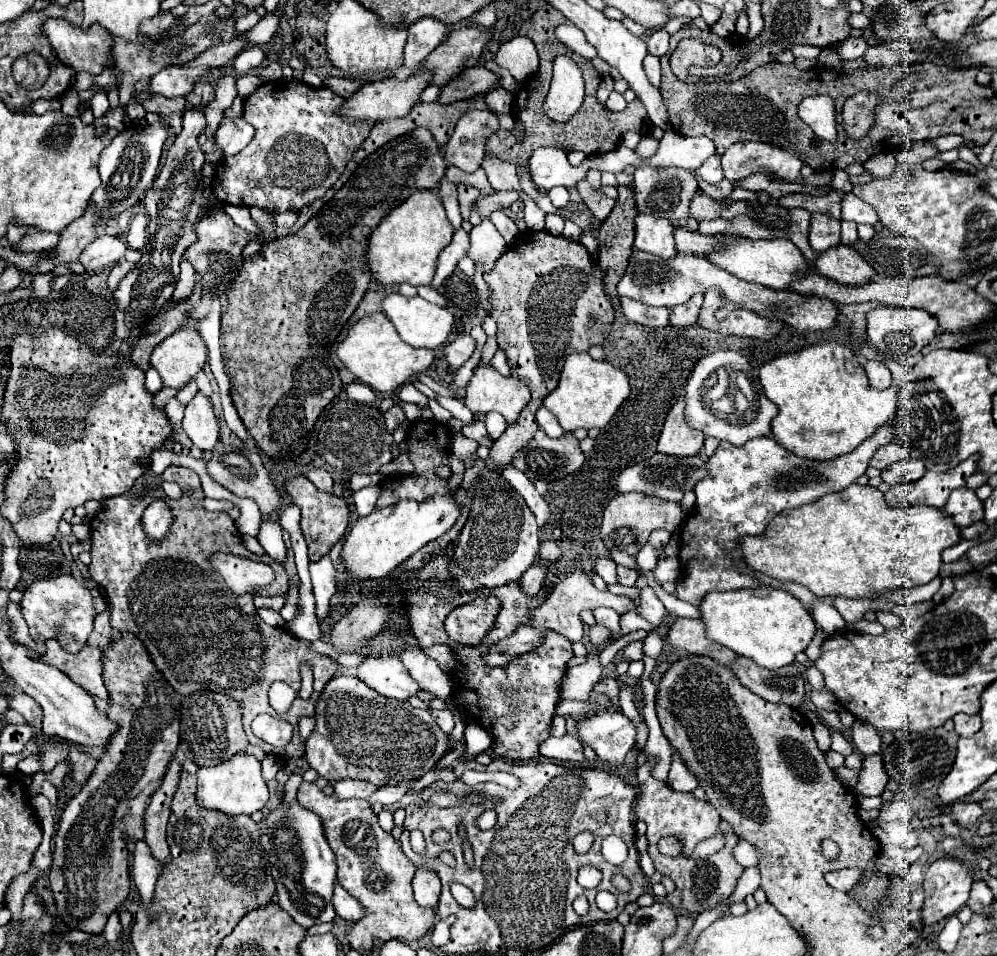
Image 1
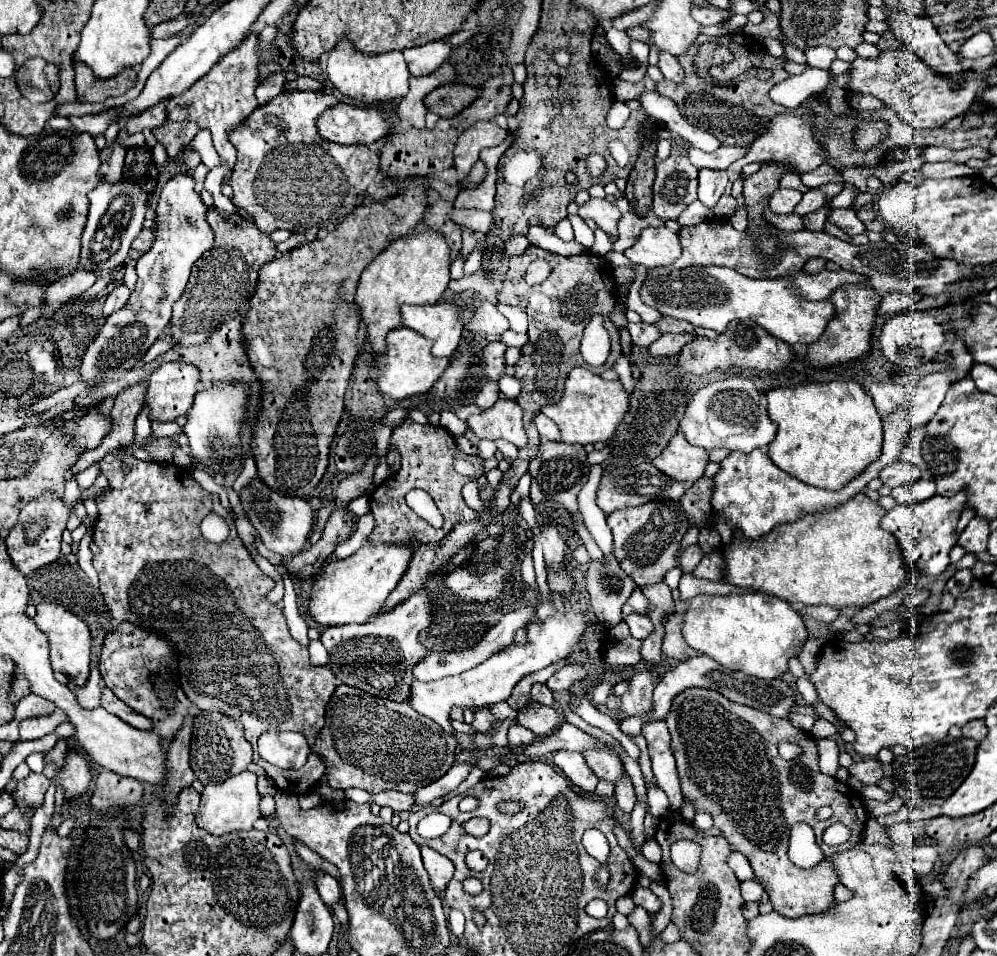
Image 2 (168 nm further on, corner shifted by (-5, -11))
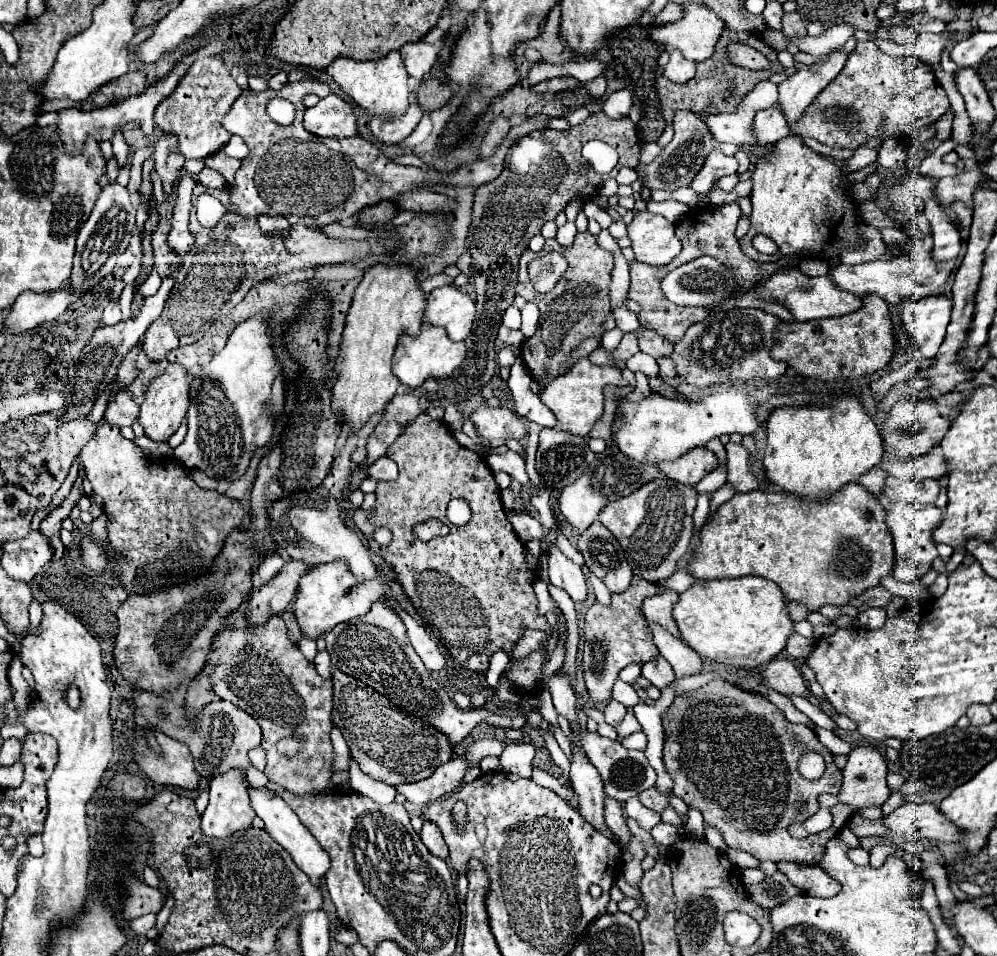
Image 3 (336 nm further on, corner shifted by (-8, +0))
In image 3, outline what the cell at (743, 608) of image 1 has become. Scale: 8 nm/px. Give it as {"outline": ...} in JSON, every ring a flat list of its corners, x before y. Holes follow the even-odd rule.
{"outline":[[756,576,692,584,680,594,674,606,674,620,678,622,682,640,702,658,734,668,766,666,786,648,794,632,784,592,778,584]]}

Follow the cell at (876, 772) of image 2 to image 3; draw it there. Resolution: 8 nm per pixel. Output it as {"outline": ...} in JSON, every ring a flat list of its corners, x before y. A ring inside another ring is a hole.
{"outline":[[854,748,848,754,848,762,842,770,844,784,838,794,840,802,854,804,856,810,866,808,870,804,882,806,890,796,890,788,886,784,886,760,874,748]]}

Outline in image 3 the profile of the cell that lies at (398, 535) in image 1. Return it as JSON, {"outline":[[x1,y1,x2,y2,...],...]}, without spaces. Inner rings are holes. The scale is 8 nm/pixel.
{"outline":[[334,560,328,564,320,564,312,568,306,576,302,576,292,612,296,614,302,634,310,638,318,638,320,634,328,632,340,622,364,616,372,608,374,602,378,602,390,592,390,582,392,582,390,576,386,576,382,570,376,570,376,578,358,582,354,574,350,572,346,560]]}

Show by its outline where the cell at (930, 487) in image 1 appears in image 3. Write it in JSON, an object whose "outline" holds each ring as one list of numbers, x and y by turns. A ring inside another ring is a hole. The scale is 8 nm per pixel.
{"outline":[[894,502,886,514,886,524,894,536,894,548,896,548,896,564,892,570,892,576,900,582,912,582,916,584,932,566,934,558,938,556,936,542,932,540,932,532,936,524,942,520,942,508,928,504,922,508,916,508,906,502]]}

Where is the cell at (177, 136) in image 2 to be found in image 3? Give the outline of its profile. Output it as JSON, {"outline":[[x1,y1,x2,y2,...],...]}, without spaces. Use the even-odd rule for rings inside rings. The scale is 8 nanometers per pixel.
{"outline":[[164,134,158,142,156,142,156,150,154,150,154,160,156,160,156,172,162,180,164,192,172,192,174,184,178,182,178,176,182,172,184,166,184,156,178,152,178,138,172,134]]}

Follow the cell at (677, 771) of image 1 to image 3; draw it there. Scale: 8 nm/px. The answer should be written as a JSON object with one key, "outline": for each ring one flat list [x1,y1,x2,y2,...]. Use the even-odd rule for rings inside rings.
{"outline":[[688,808,688,822,684,826,684,832,688,836,696,836,696,838,704,838,704,828,702,828,704,820,702,820,702,812,698,812,696,808]]}

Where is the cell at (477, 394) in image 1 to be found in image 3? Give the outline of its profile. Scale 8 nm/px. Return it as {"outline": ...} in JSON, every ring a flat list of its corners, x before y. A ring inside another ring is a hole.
{"outline":[[480,406,478,410,472,412,472,422,478,430,478,434,484,440,494,440,494,438,524,438,526,436,526,424,520,420,520,416,506,406,490,408,490,406]]}

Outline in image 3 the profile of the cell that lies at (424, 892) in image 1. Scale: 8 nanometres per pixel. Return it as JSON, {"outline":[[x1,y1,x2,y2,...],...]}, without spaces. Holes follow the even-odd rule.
{"outline":[[424,822,422,830,420,830,420,838,426,844,426,848,430,850,430,854,434,854,438,858,448,858,448,848,446,848,446,842,444,842,438,826]]}

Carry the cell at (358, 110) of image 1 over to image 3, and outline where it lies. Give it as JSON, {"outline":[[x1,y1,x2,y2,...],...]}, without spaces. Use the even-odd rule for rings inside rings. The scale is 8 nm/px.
{"outline":[[338,94,322,98,304,114,304,128,316,136,346,138,358,134,354,106]]}

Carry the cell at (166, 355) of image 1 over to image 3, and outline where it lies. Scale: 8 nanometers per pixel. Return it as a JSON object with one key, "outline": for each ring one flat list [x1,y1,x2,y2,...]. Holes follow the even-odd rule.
{"outline":[[176,362,168,364,164,374,156,376,150,382,150,386,144,394,144,402,140,406,140,416,138,416,138,422,142,424,142,428,150,440,166,442,178,430,178,426,182,424,182,418,186,416,188,404,190,404,188,394,190,394,190,376,188,376,186,368,182,368]]}

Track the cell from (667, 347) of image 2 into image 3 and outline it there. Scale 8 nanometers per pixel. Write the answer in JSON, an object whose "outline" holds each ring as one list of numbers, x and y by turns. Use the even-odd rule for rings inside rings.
{"outline":[[644,330,642,336,638,336,638,346,642,352,650,354,652,358,670,356,674,350,674,342,662,338,658,332,652,332,652,330]]}

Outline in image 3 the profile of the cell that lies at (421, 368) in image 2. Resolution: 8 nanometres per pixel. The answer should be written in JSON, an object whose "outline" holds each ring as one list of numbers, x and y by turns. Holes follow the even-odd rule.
{"outline":[[424,322,422,324,422,332,418,336,402,334,402,338,398,340,396,354,392,358,392,372,404,386,418,388,430,376,434,376,434,378,450,376,450,372,454,372,460,366,464,356,466,356,464,342,452,342,446,336,444,328,438,328,438,326,432,326,432,324]]}

